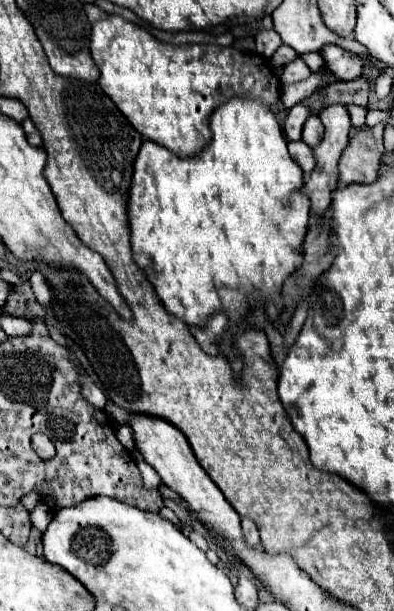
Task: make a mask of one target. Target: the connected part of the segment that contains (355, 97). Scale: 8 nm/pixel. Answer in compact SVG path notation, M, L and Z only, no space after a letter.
M359 77L359 79L349 81L349 83L337 81L337 83L331 83L323 95L313 93L311 97L307 97L305 103L309 103L309 107L313 109L315 115L319 113L319 109L321 109L323 105L331 105L331 103L367 107L369 89L371 89L371 81L369 81L367 77Z

